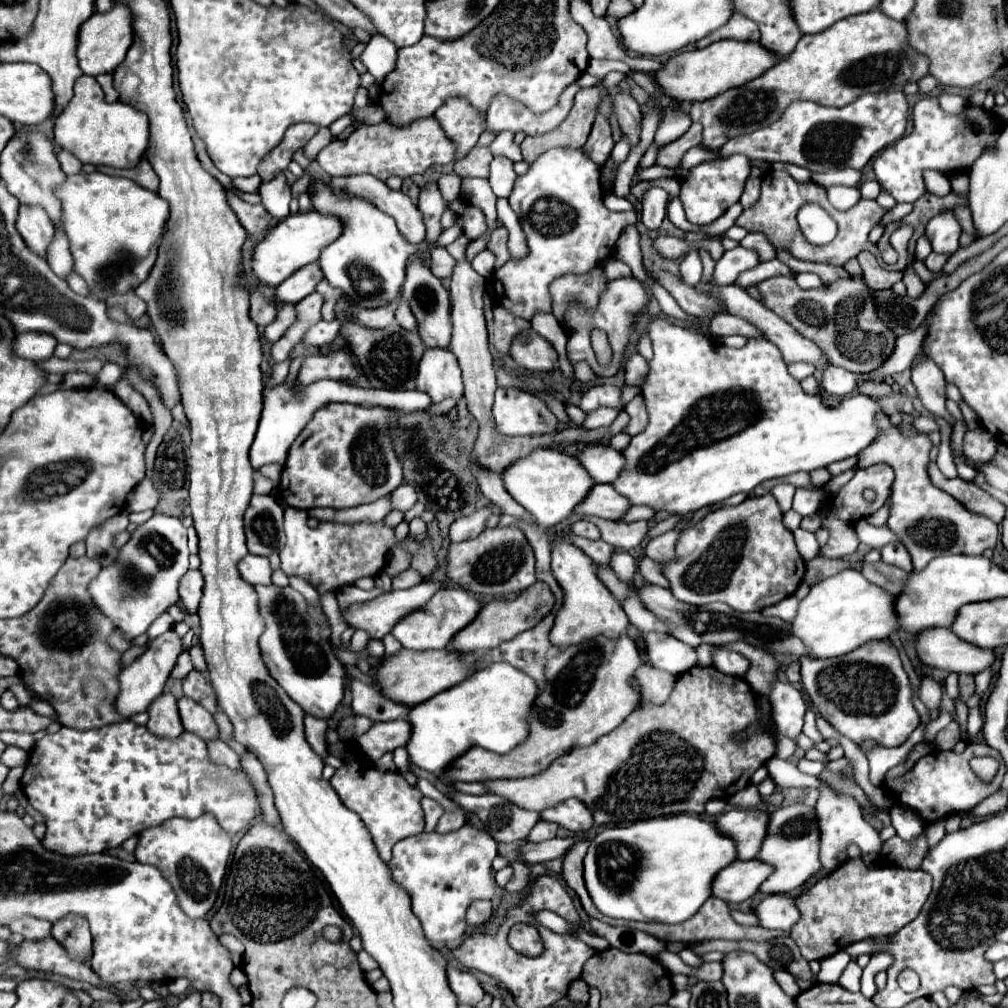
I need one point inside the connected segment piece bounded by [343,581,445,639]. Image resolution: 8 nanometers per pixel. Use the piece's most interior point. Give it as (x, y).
(378, 616)

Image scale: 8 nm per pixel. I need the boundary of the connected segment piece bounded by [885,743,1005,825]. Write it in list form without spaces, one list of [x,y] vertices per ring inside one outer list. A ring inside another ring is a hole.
[[[969,743],[967,749],[963,753],[955,753],[955,751],[933,751],[927,757],[921,757],[911,771],[907,771],[901,779],[895,779],[893,783],[885,783],[885,787],[897,797],[899,803],[911,807],[927,825],[945,819],[947,815],[955,815],[961,811],[967,811],[971,807],[975,807],[977,803],[981,803],[985,797],[997,793],[1001,789],[1001,779],[1005,775],[1005,765],[1001,767],[999,775],[995,777],[993,783],[981,783],[977,779],[977,775],[971,771],[969,761],[973,757],[983,757],[983,755],[991,755],[1001,759],[999,751],[995,751],[993,747],[985,743]]]

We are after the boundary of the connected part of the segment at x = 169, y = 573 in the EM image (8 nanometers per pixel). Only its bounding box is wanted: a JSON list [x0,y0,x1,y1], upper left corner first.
[89,515,189,641]

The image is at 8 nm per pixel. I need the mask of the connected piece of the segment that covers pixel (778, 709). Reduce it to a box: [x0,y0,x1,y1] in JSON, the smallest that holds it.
[769,681,807,741]

